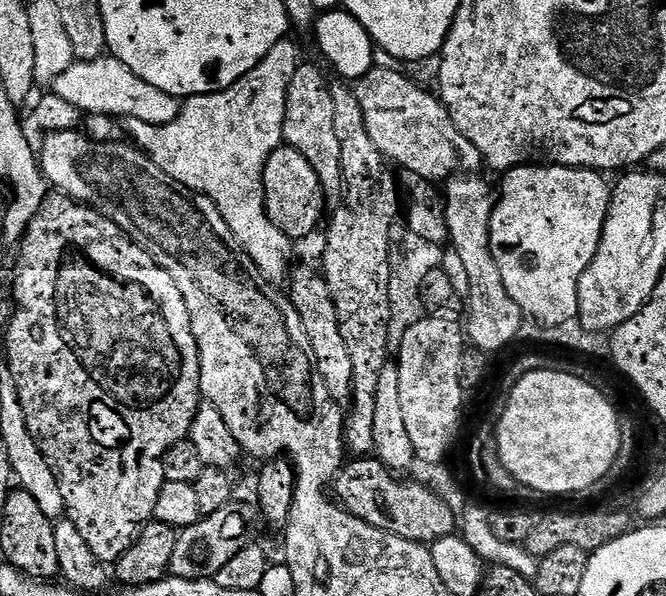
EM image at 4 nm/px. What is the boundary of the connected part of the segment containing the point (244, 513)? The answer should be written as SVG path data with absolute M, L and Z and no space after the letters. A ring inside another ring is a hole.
M237 499L235 502L222 506L222 510L214 510L214 514L203 517L194 526L183 529L178 535L178 543L174 546L174 555L170 557L168 567L171 575L183 580L211 580L226 566L226 562L231 562L242 550L246 550L251 544L257 543L260 535L266 532L264 516L255 503Z

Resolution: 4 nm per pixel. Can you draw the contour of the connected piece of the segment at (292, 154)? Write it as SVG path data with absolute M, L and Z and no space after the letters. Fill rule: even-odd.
M281 146L268 155L264 163L264 198L270 222L293 242L306 239L319 226L320 219L321 224L325 219L326 197L322 182L318 174L314 174L314 166L310 166L310 162L293 148Z

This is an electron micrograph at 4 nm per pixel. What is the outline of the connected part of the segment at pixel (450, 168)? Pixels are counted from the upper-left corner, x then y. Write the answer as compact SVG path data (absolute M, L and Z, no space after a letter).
M372 67L362 79L355 81L354 91L358 98L358 106L362 106L362 118L366 118L366 134L370 134L370 142L378 146L385 160L393 165L401 164L401 169L418 174L433 182L447 182L457 174L476 174L481 171L482 161L478 146L458 130L454 118L444 107L439 95L419 88L403 71Z

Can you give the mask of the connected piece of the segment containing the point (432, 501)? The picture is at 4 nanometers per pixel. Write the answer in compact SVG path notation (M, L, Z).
M352 458L345 463L340 475L334 481L334 496L345 510L354 514L354 518L362 518L362 522L366 522L378 530L386 530L398 538L413 540L425 546L431 546L438 538L446 538L457 531L456 517L442 497L416 480L400 479L404 478L387 468L379 458Z

